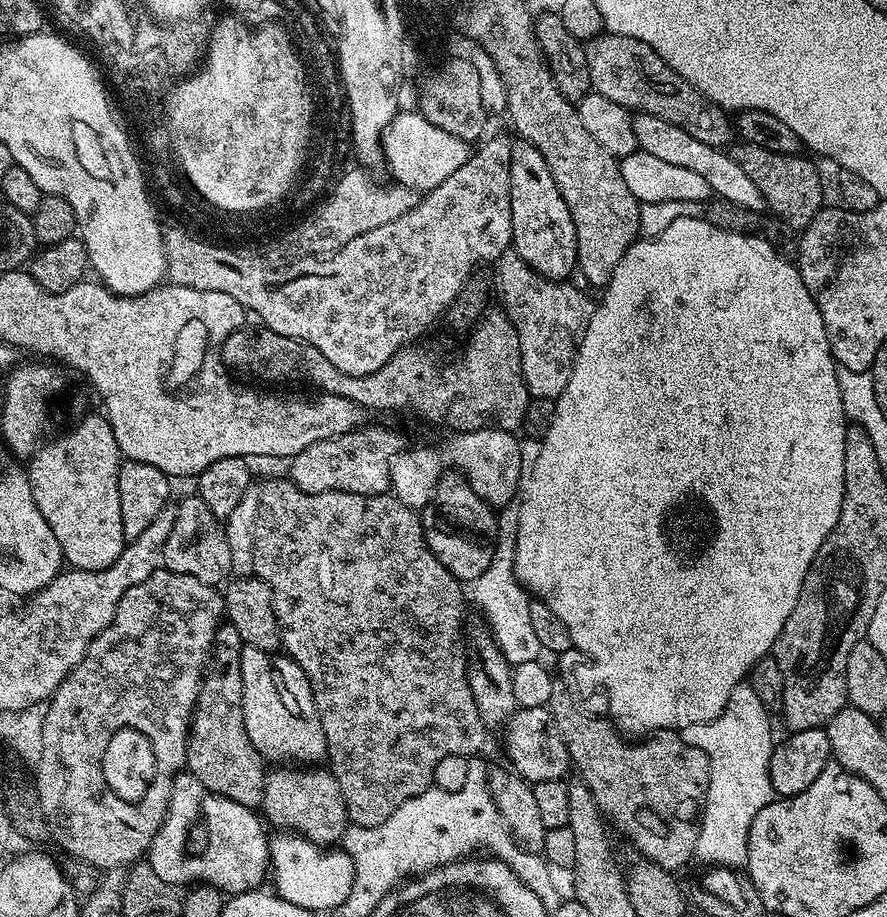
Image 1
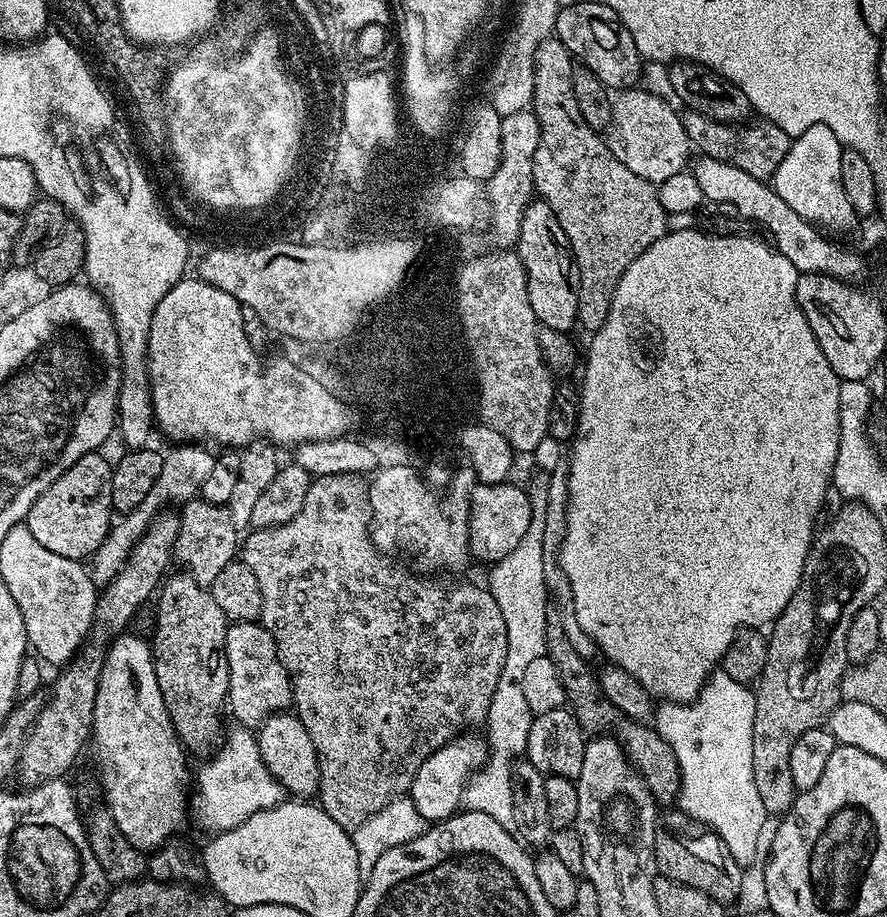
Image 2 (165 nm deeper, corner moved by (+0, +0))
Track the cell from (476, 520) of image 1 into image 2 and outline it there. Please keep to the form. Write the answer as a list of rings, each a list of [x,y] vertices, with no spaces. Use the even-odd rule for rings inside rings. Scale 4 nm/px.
[[[505,482],[502,484],[477,483],[469,498],[469,542],[468,550],[473,557],[485,560],[488,566],[506,558],[518,542],[522,542],[526,529],[530,527],[530,498],[523,487]]]

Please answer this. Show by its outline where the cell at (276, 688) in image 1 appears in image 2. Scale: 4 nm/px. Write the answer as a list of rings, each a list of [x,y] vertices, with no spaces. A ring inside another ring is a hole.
[[[250,620],[229,623],[226,666],[230,670],[226,708],[229,713],[232,711],[239,727],[259,729],[266,717],[292,708],[292,680],[286,666],[282,666],[274,638],[263,624]]]

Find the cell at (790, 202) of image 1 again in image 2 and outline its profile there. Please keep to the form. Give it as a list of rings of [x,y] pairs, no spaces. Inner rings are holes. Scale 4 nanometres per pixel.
[[[689,111],[683,113],[682,119],[688,141],[692,143],[697,153],[710,158],[718,158],[722,162],[730,162],[746,170],[746,174],[750,174],[756,180],[767,181],[774,176],[776,167],[786,157],[793,142],[793,137],[788,136],[786,130],[767,122],[723,124],[714,122],[697,112]]]

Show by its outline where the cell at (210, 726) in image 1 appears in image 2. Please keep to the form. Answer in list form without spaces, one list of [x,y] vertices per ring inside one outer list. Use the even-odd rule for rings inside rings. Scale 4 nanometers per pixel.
[[[183,570],[177,573],[159,585],[154,600],[156,629],[150,643],[152,658],[156,661],[158,690],[162,690],[177,740],[189,753],[211,753],[222,740],[220,711],[225,711],[228,699],[230,670],[226,666],[226,630],[230,621],[205,585],[196,584]]]

